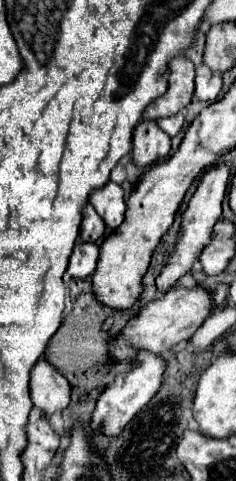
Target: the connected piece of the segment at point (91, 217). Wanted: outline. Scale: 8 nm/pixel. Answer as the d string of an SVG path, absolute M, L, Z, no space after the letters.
M86 204L82 208L82 224L80 224L80 240L84 242L98 242L104 236L104 222L102 218L96 214L96 210Z

